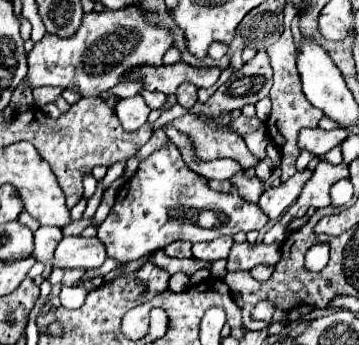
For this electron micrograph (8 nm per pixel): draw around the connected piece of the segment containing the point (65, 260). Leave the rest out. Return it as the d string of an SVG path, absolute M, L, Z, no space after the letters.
M62 237L54 249L54 269L96 269L106 261L106 249L98 237Z

